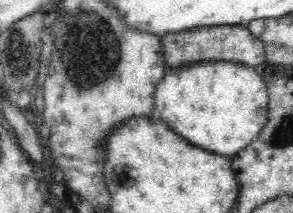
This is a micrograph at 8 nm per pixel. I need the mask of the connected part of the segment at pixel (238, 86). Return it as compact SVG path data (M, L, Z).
M200 61L178 70L168 70L154 91L155 115L161 119L176 135L190 145L205 149L216 155L232 158L244 147L248 147L268 120L268 90L263 77L254 68L244 64L232 64L231 61Z

